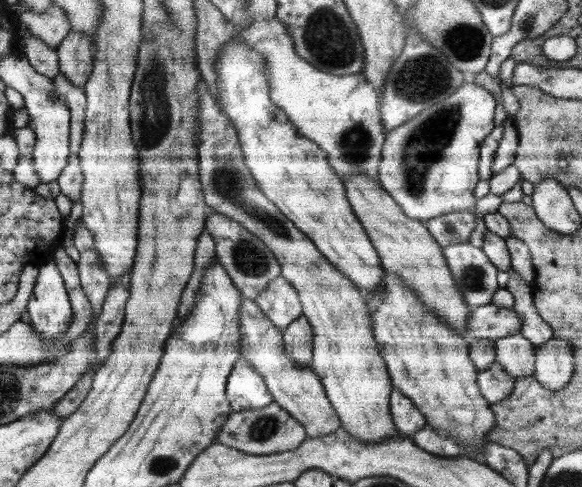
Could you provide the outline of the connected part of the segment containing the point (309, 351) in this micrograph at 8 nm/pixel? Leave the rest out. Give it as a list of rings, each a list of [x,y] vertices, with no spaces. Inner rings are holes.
[[[304,315],[291,322],[282,332],[285,353],[300,366],[310,366],[313,354],[312,325]]]

